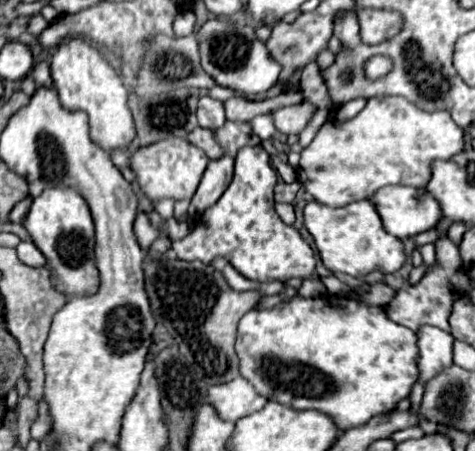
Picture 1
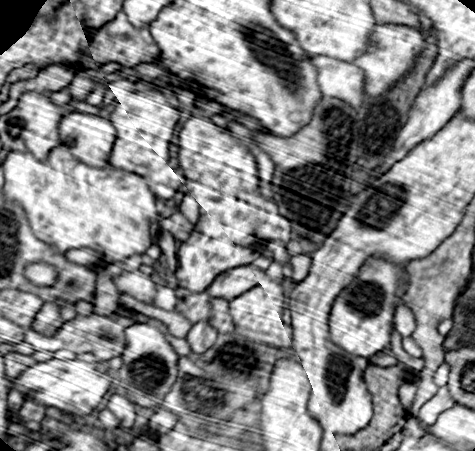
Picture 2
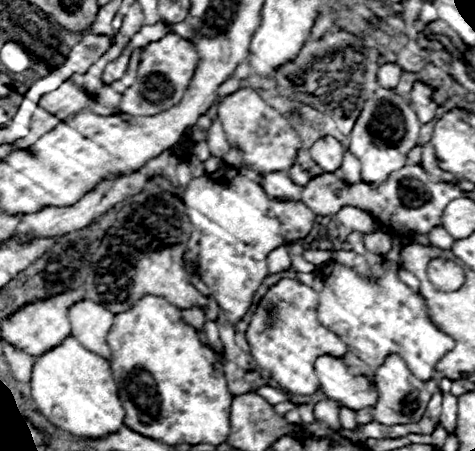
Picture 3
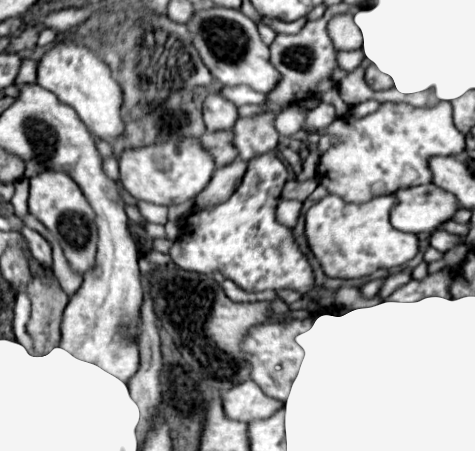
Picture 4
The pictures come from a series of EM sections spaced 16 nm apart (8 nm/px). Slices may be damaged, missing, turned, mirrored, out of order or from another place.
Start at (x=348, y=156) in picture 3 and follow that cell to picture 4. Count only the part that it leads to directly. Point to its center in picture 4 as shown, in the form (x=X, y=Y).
(x=239, y=96)

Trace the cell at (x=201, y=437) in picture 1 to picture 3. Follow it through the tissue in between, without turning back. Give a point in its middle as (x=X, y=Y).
(x=38, y=327)

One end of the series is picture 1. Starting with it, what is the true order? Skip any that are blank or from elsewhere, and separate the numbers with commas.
1, 2, 4, 3

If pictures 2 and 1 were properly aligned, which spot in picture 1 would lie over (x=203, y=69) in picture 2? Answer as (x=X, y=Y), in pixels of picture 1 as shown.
(x=341, y=321)

